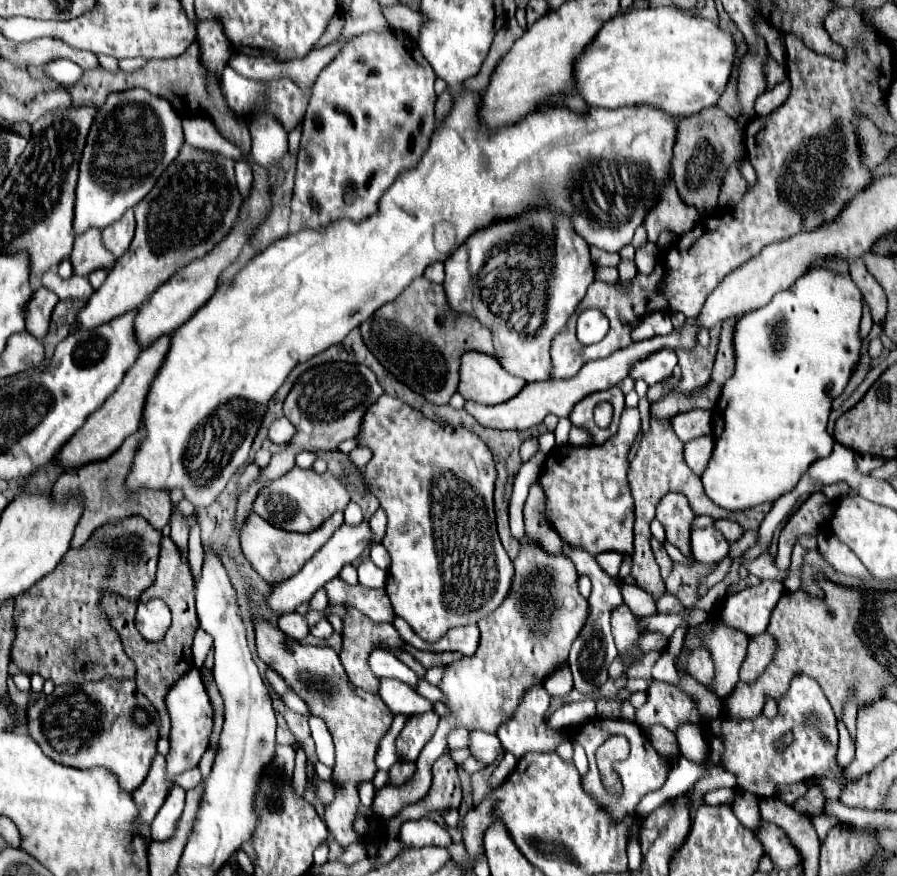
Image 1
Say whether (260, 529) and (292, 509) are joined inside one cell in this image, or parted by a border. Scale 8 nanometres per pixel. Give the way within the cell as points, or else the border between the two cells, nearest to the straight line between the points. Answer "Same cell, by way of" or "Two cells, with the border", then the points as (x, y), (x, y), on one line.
Two cells, with the border (252, 512), (267, 520), (275, 528), (296, 533), (311, 533), (313, 530), (319, 529), (319, 526), (322, 526), (323, 522), (326, 522), (331, 516)

